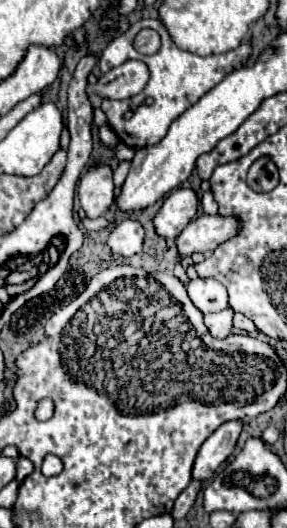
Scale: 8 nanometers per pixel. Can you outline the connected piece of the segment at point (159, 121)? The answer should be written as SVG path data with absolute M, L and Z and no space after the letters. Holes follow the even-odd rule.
M139 19L137 23L133 23L125 33L117 35L109 45L107 49L101 53L101 59L99 59L99 67L101 67L101 73L107 73L111 71L113 67L129 61L129 59L139 59L143 63L147 63L149 67L150 78L147 87L135 95L133 99L123 99L123 101L113 101L113 99L103 99L101 103L101 109L103 113L107 115L107 123L109 127L115 131L115 135L119 137L121 143L125 143L127 147L131 149L141 149L141 147L149 147L149 145L155 145L159 143L169 125L191 106L195 105L209 89L213 89L225 75L229 75L231 71L235 69L241 69L247 59L251 57L251 51L253 51L253 45L251 45L251 39L245 39L237 49L231 49L227 53L221 53L221 55L207 55L207 57L199 57L195 53L189 53L189 51L181 51L169 37L167 29L163 27L161 21L157 19ZM143 27L151 27L155 29L159 35L161 35L161 49L155 53L155 55L141 55L135 51L133 47L133 37L137 35L139 29ZM147 97L155 97L155 103L153 105L145 105L145 99ZM133 109L133 115L129 119L125 119L125 113Z

